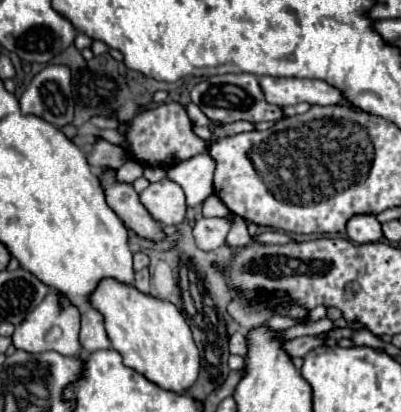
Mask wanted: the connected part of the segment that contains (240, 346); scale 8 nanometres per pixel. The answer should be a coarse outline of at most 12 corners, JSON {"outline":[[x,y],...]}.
{"outline":[[244,333],[230,337],[230,353],[244,357],[246,337]]}

